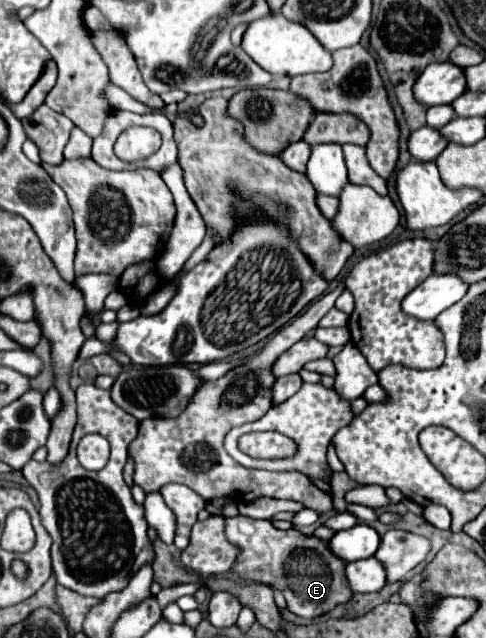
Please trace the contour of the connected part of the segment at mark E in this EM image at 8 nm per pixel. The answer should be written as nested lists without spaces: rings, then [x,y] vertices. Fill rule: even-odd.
[[[243,515],[225,519],[225,535],[229,543],[239,547],[239,555],[231,571],[243,579],[281,591],[287,601],[287,609],[297,617],[315,619],[351,601],[353,591],[345,577],[347,561],[333,555],[329,541],[321,541],[313,535],[305,537],[299,531],[285,533],[275,529],[271,521],[255,521]]]

